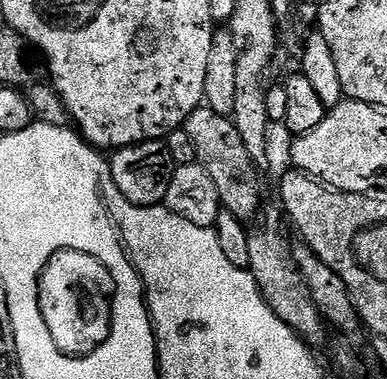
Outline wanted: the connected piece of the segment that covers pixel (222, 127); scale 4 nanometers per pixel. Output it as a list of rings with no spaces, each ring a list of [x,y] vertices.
[[[202,105],[190,113],[182,129],[190,133],[190,141],[194,141],[196,162],[212,172],[223,210],[239,219],[251,220],[251,215],[260,207],[260,175],[256,172],[258,164],[250,157],[246,145],[242,145],[242,133],[238,133],[235,123],[229,116],[214,113],[212,107]]]

